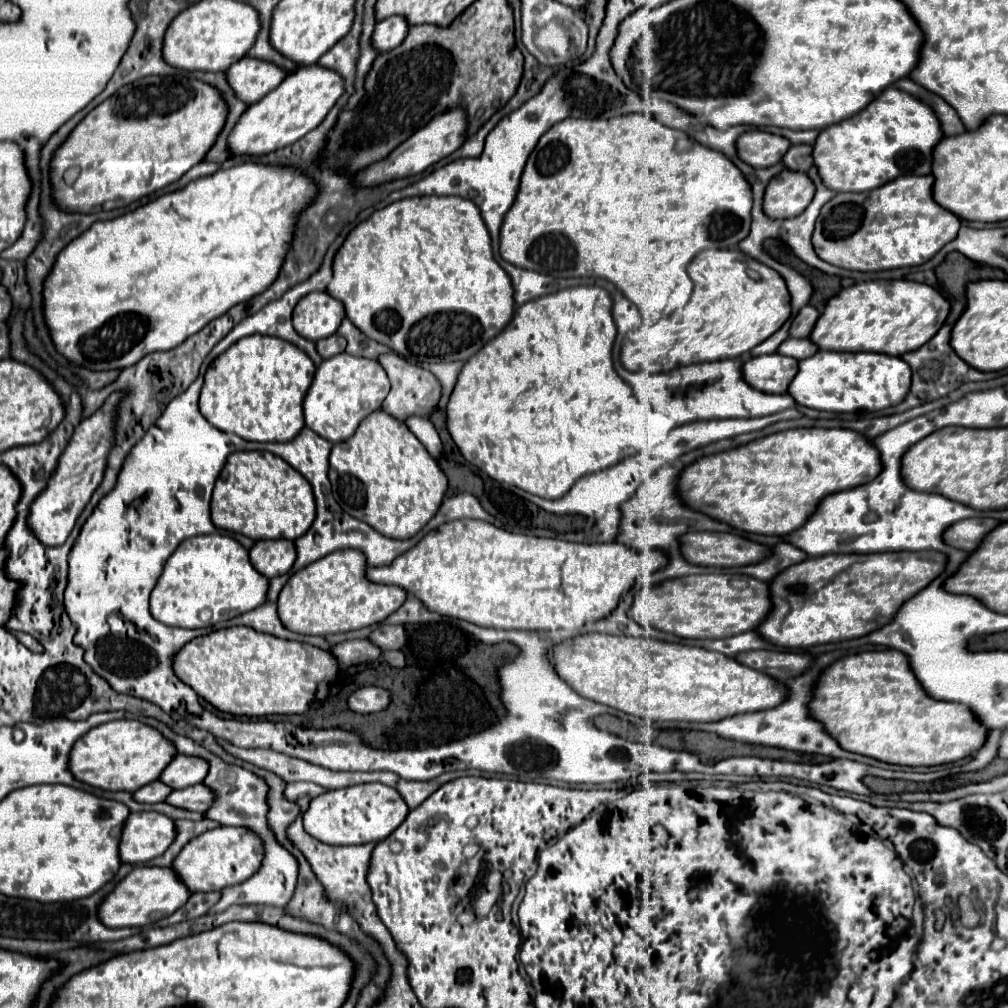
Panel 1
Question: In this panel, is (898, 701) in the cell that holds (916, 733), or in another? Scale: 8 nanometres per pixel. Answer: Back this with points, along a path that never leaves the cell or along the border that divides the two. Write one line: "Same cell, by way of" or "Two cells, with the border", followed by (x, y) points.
Same cell, by way of (903, 706)

